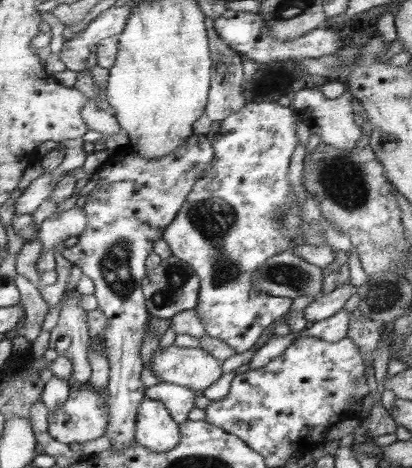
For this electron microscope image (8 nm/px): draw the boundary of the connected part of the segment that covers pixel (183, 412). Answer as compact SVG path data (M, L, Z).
M160 382L148 387L145 396L152 400L160 400L169 409L170 416L179 424L188 420L189 412L194 408L196 394L184 386Z

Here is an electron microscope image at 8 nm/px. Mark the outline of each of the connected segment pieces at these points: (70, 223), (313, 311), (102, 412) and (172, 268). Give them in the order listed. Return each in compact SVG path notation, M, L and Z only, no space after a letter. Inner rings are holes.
M72 208L68 212L57 214L54 212L45 222L42 222L37 230L37 238L42 242L41 254L53 251L53 247L64 243L70 236L78 236L86 230L88 221L84 208Z
M346 284L336 288L330 294L324 294L320 299L314 299L306 308L304 308L304 316L307 320L318 322L326 320L329 316L340 312L344 304L350 297L354 297L358 293L358 285Z
M72 383L71 393L68 400L58 408L50 410L48 415L48 433L62 444L72 444L78 442L83 445L88 440L96 440L104 436L109 431L110 426L110 408L108 405L108 396L102 395L96 388L90 384L74 385Z
M170 255L170 257L162 259L154 270L149 270L143 287L145 305L149 312L153 316L171 319L181 310L190 310L197 305L200 280L187 262Z

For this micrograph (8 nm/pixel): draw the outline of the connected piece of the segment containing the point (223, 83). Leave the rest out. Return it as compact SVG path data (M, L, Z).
M208 28L208 38L212 52L212 80L208 106L205 106L204 114L212 122L221 122L246 104L242 95L244 87L242 59L214 29Z

